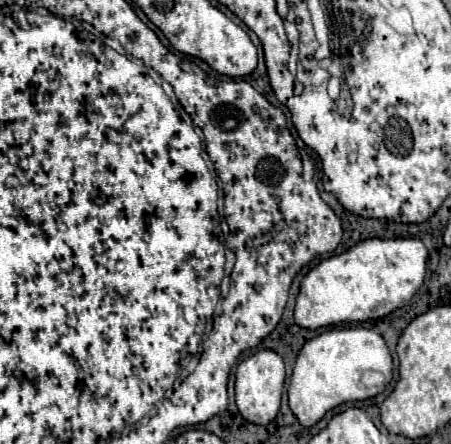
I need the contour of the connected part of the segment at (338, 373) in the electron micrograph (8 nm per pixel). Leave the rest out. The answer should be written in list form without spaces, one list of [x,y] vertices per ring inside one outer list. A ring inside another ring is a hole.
[[[332,328],[308,340],[298,358],[288,386],[290,410],[302,426],[314,426],[338,404],[366,400],[384,390],[392,380],[392,356],[380,334],[368,328]],[[380,374],[378,380],[370,378]]]

